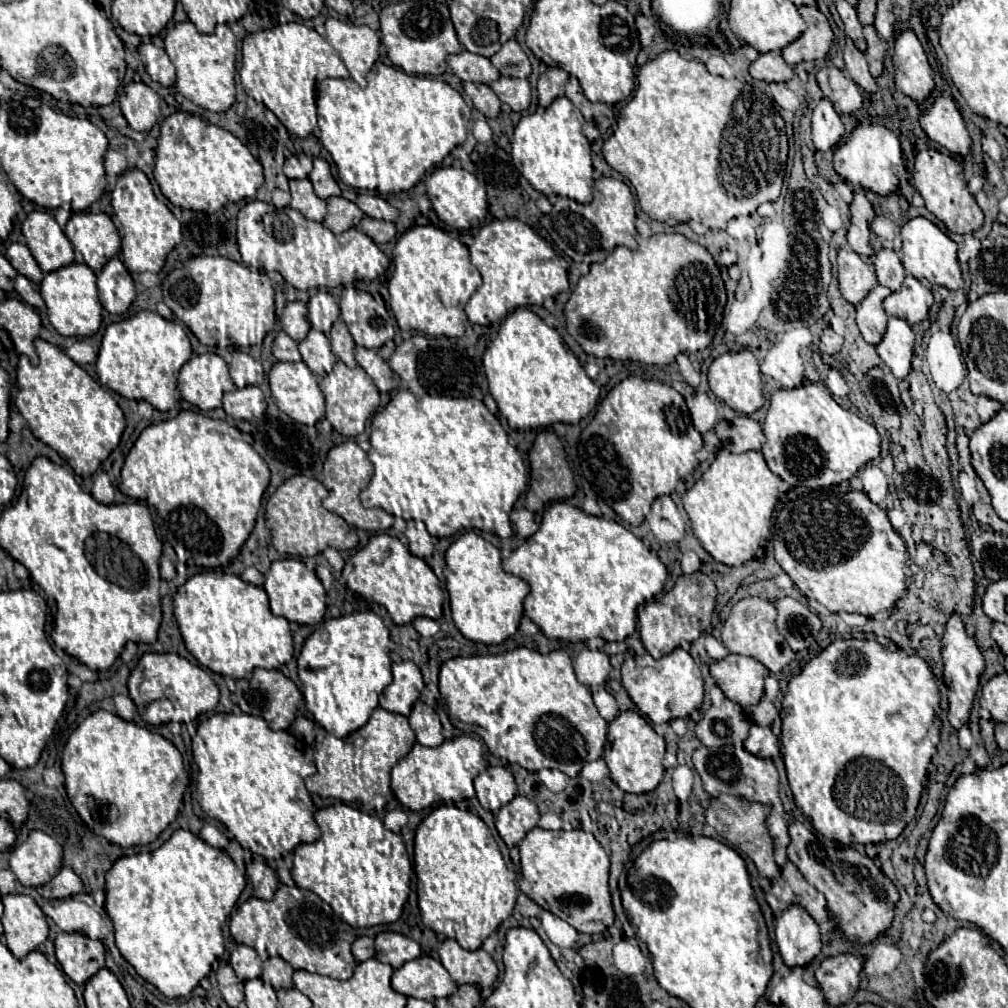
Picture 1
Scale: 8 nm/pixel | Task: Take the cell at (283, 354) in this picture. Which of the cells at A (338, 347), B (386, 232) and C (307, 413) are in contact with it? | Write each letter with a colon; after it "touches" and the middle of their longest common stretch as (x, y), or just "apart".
A: apart
B: apart
C: touches (288, 361)

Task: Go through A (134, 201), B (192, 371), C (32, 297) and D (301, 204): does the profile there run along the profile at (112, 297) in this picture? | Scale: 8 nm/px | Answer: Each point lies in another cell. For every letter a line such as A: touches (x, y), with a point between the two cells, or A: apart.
A: touches (126, 267)
B: apart
C: apart
D: apart

